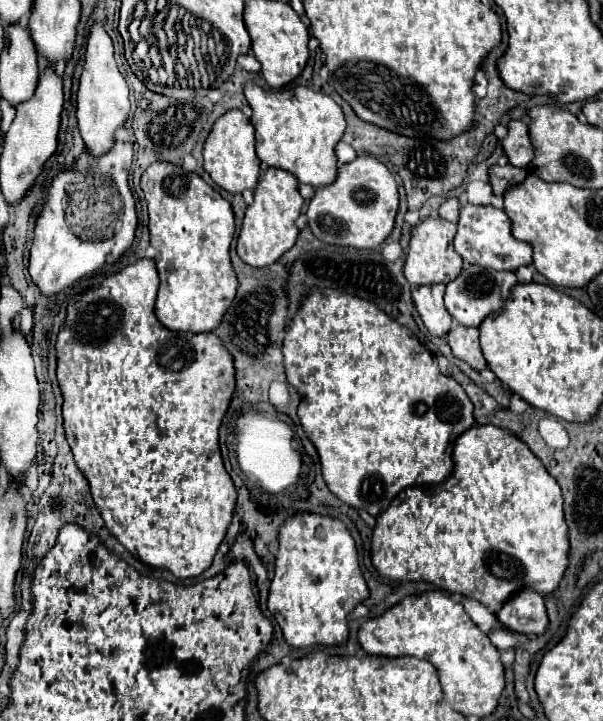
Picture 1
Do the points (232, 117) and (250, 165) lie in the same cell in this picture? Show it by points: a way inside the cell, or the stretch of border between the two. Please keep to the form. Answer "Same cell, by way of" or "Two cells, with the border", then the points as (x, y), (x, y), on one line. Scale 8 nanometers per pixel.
Same cell, by way of (242, 128)

